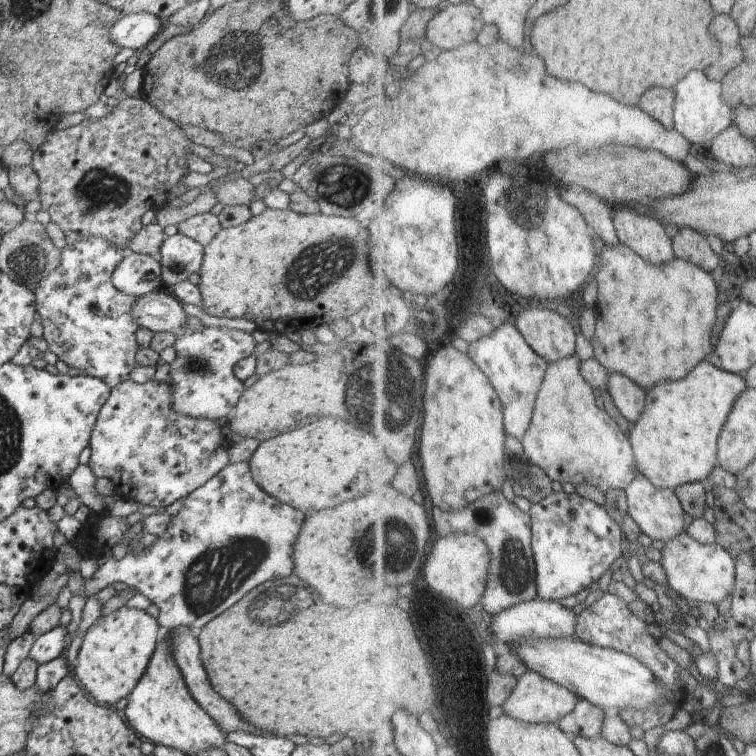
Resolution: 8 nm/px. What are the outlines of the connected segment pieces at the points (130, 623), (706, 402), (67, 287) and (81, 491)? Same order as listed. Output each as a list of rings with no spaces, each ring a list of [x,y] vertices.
[[[124,605],[102,619],[98,618],[88,628],[72,673],[78,676],[90,699],[100,705],[115,706],[122,698],[127,698],[144,676],[162,633],[157,619],[146,610]]]
[[[710,361],[703,362],[694,372],[678,382],[666,382],[649,390],[648,410],[640,424],[635,425],[631,434],[636,448],[641,472],[654,484],[662,488],[675,488],[695,482],[709,481],[712,473],[721,464],[720,440],[730,422],[732,412],[736,410],[738,400],[750,390],[747,375],[733,373],[718,368]]]
[[[88,238],[74,244],[66,244],[61,249],[62,258],[58,268],[33,287],[37,298],[36,317],[44,328],[43,338],[48,343],[49,351],[54,352],[59,360],[63,360],[68,366],[78,369],[80,375],[98,378],[108,388],[116,388],[118,384],[127,381],[130,372],[138,366],[136,353],[139,346],[135,333],[140,326],[132,318],[132,306],[137,298],[116,290],[112,284],[114,270],[126,258],[127,253],[128,250],[114,246],[106,238]]]
[[[79,464],[69,478],[73,492],[79,496],[81,502],[93,513],[106,511],[110,504],[116,503],[117,500],[121,499],[113,491],[107,496],[98,494],[98,490],[96,490],[97,479],[97,476],[92,472],[88,464]]]

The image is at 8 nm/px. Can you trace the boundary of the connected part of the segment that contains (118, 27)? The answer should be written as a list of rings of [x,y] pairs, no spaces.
[[[147,12],[124,13],[112,26],[110,38],[118,46],[138,50],[163,29],[165,21]]]

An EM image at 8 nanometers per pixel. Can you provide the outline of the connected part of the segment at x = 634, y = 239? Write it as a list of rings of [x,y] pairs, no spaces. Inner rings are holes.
[[[620,207],[616,226],[621,240],[652,264],[668,264],[678,258],[675,239],[658,218]]]

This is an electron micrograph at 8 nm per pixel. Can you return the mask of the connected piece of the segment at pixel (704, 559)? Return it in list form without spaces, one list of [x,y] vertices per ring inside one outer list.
[[[686,531],[676,540],[667,542],[666,550],[662,552],[662,562],[670,574],[670,586],[682,597],[719,605],[735,591],[739,573],[738,559],[719,542],[702,544]]]

